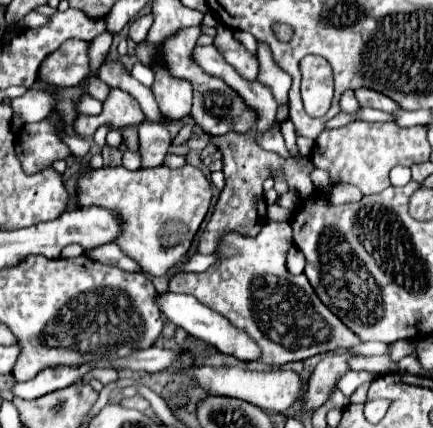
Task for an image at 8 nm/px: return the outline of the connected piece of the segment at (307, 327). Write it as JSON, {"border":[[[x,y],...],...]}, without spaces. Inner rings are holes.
{"border":[[[268,221],[256,237],[230,231],[220,237],[218,261],[204,273],[178,273],[170,279],[170,291],[190,293],[212,311],[224,315],[234,327],[248,333],[260,347],[260,361],[286,365],[312,355],[348,349],[360,339],[318,299],[306,275],[292,275],[286,269],[286,253],[292,245],[290,223]]]}

